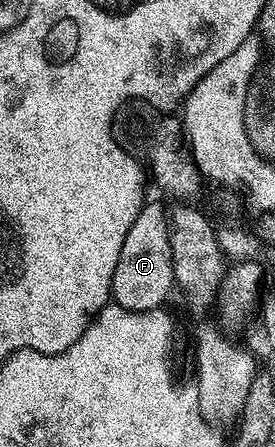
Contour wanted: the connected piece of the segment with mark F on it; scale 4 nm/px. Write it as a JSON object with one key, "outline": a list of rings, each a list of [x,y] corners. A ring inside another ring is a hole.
{"outline":[[[146,202],[139,216],[131,225],[126,240],[123,241],[119,263],[115,265],[110,296],[124,312],[140,315],[143,312],[162,308],[173,282],[173,254],[171,253],[170,235],[172,233],[168,210],[159,203]]]}

